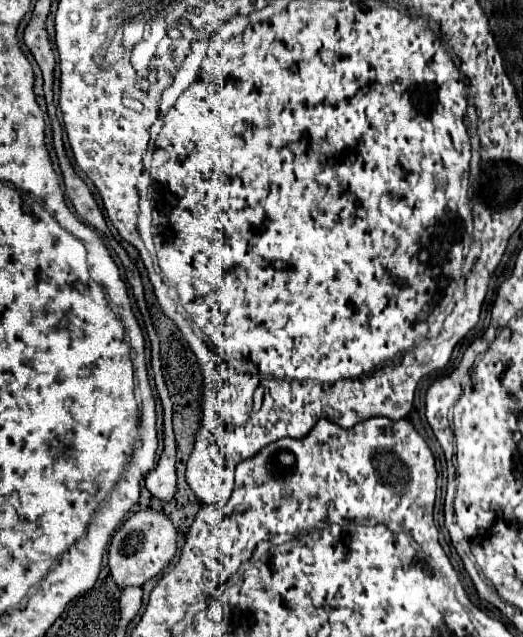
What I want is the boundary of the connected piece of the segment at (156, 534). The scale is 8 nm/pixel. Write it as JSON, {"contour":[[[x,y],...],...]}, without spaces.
{"contour":[[[139,510],[135,512],[113,536],[109,548],[109,568],[111,578],[117,588],[143,586],[149,578],[157,576],[175,556],[177,550],[177,532],[169,518],[157,510]]]}

